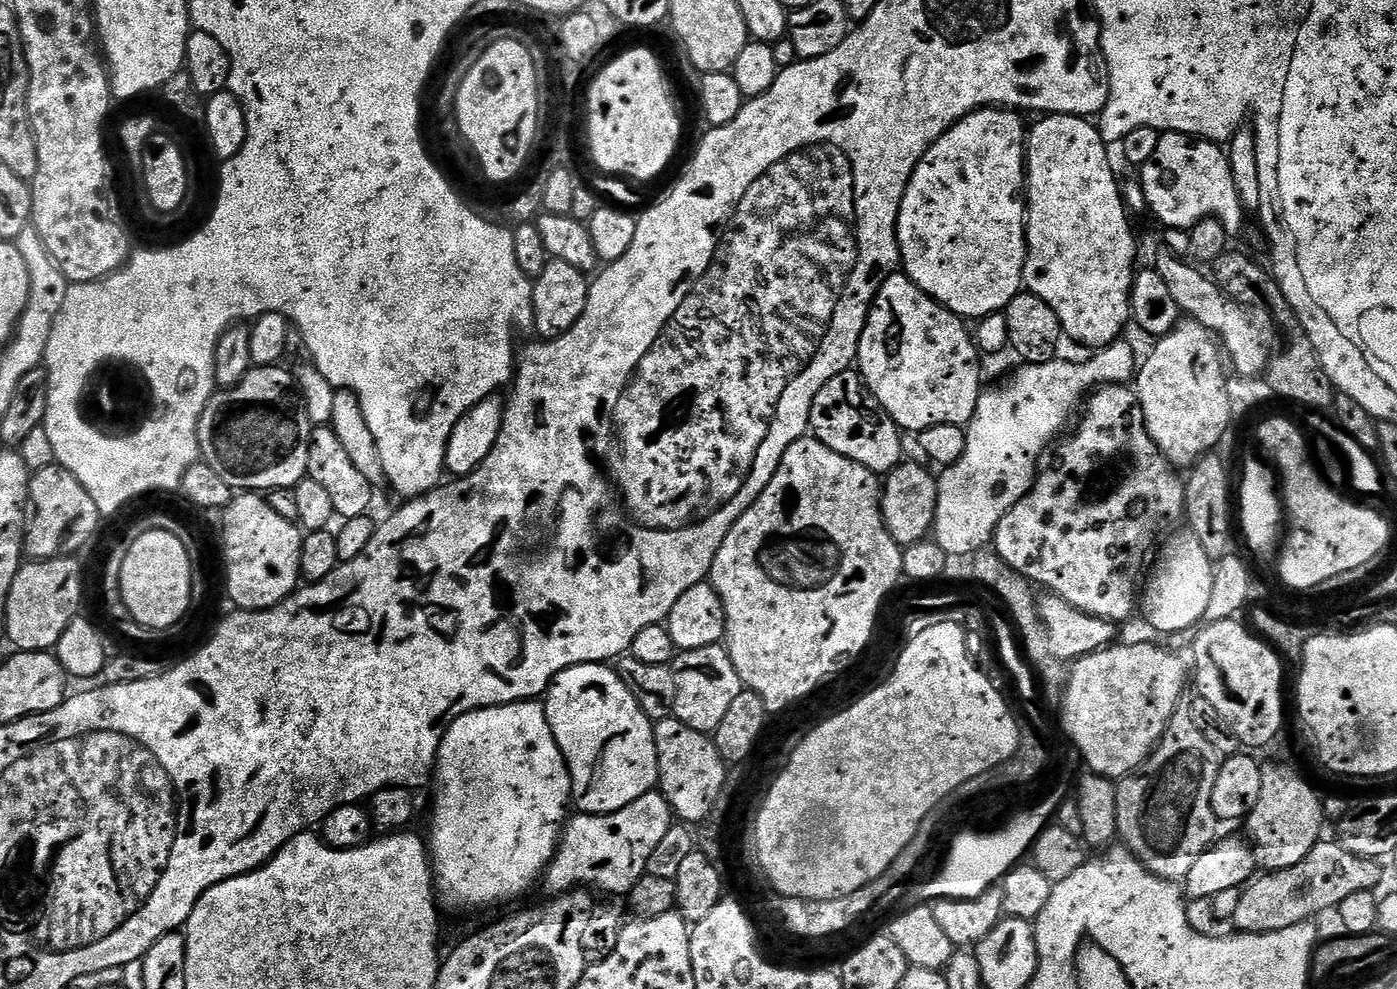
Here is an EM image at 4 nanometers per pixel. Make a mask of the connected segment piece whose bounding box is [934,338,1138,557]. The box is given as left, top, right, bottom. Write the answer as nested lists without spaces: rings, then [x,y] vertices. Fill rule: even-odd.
[[[1121,338],[1095,353],[1093,360],[1075,364],[1072,360],[1057,358],[1045,364],[1024,364],[1005,382],[1001,388],[981,391],[978,406],[966,425],[968,437],[966,450],[958,462],[947,465],[944,473],[939,473],[936,489],[936,522],[934,539],[948,557],[971,554],[987,549],[992,542],[998,522],[1020,501],[1036,483],[1041,467],[1040,455],[1048,448],[1048,443],[1067,426],[1073,423],[1086,394],[1106,384],[1127,385],[1138,371],[1136,352]]]

